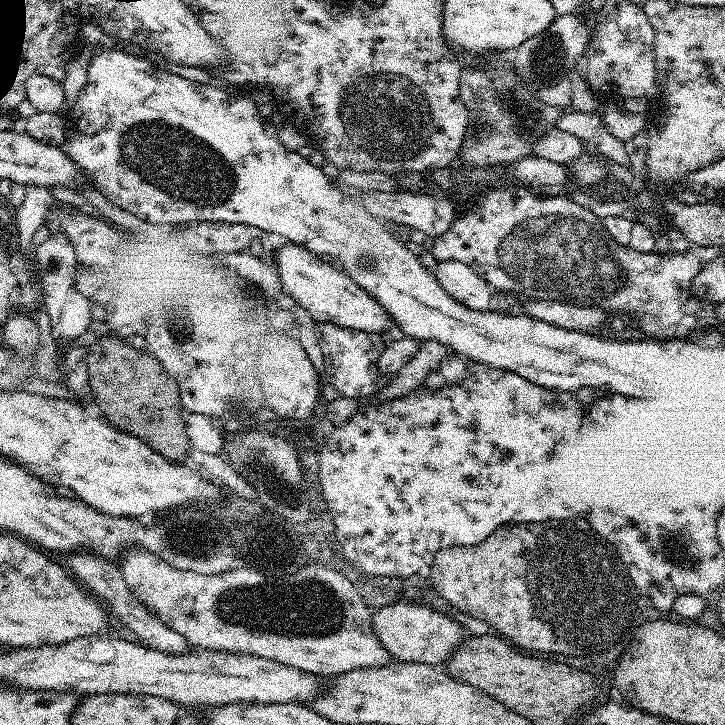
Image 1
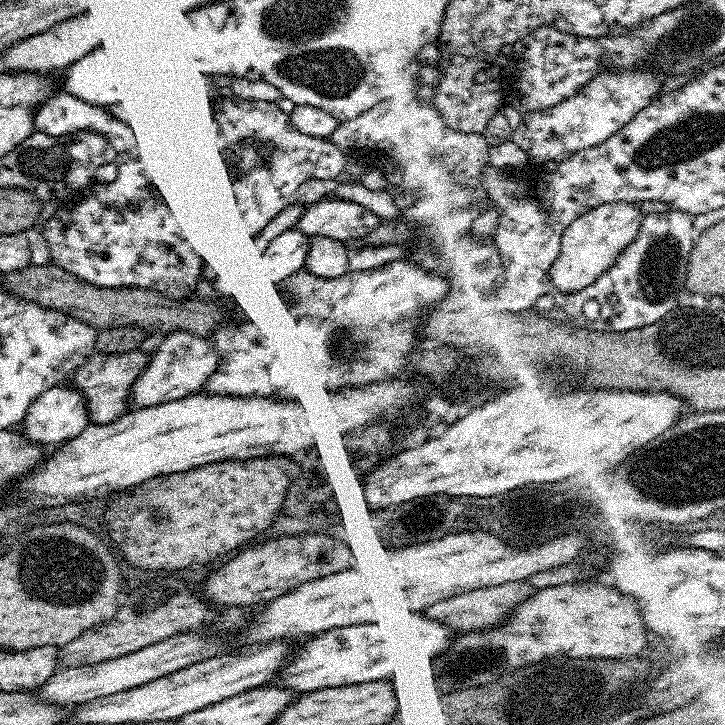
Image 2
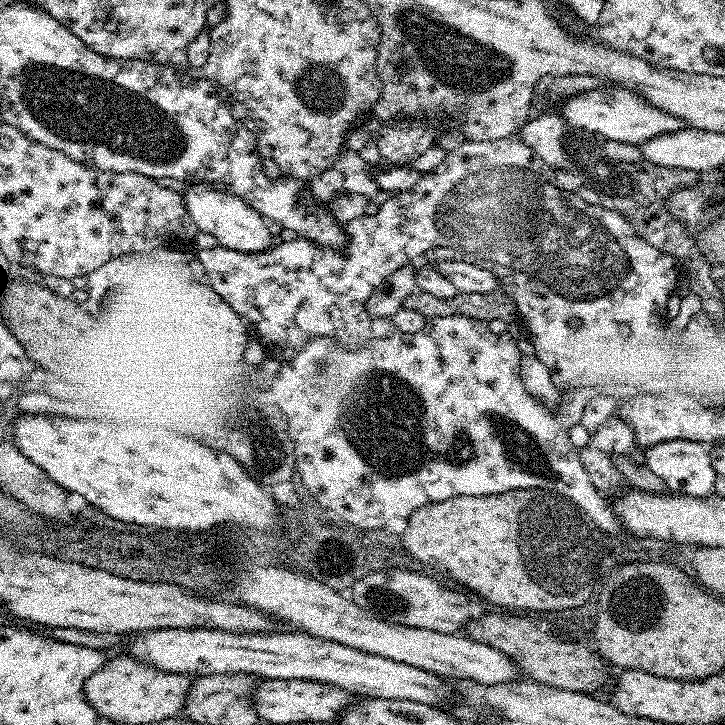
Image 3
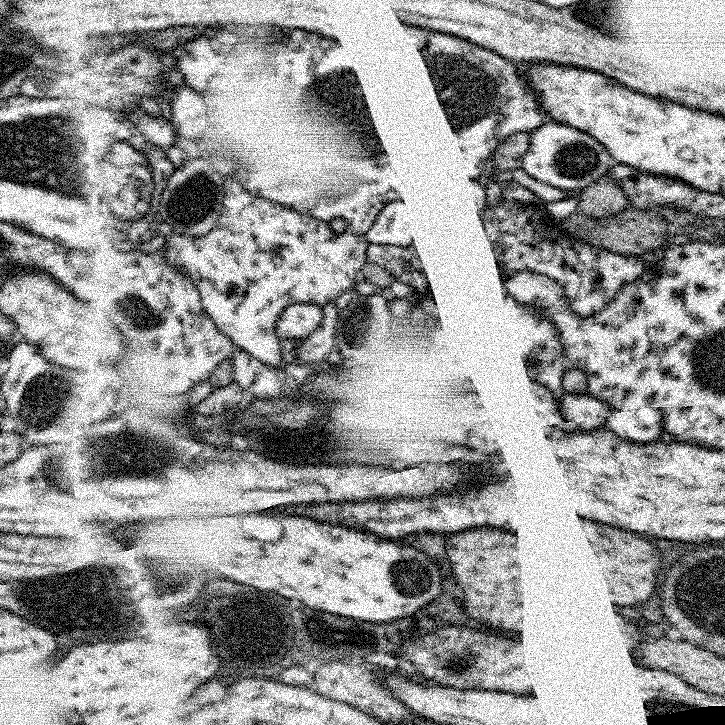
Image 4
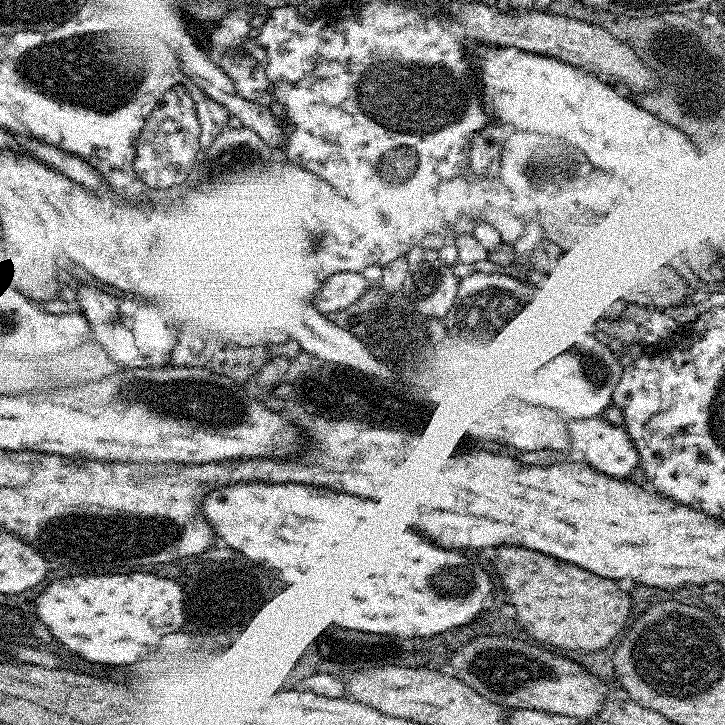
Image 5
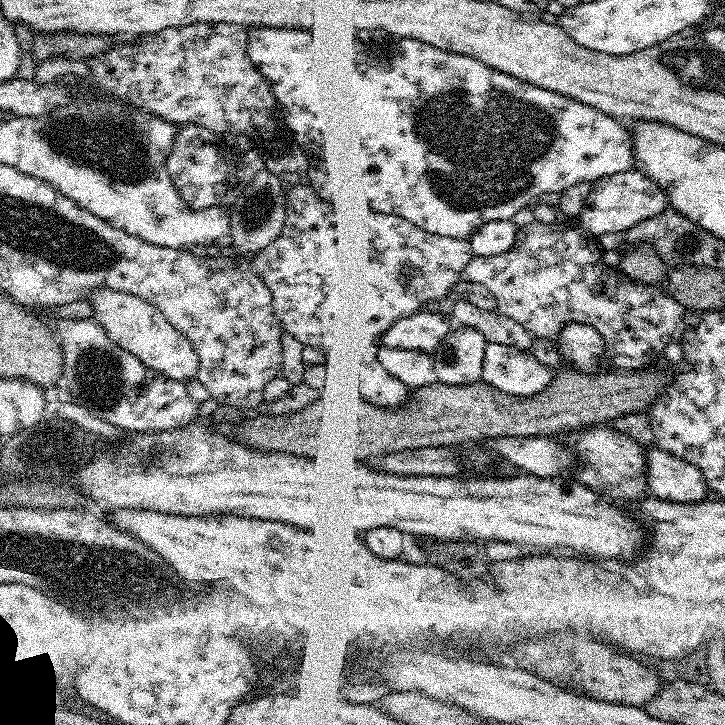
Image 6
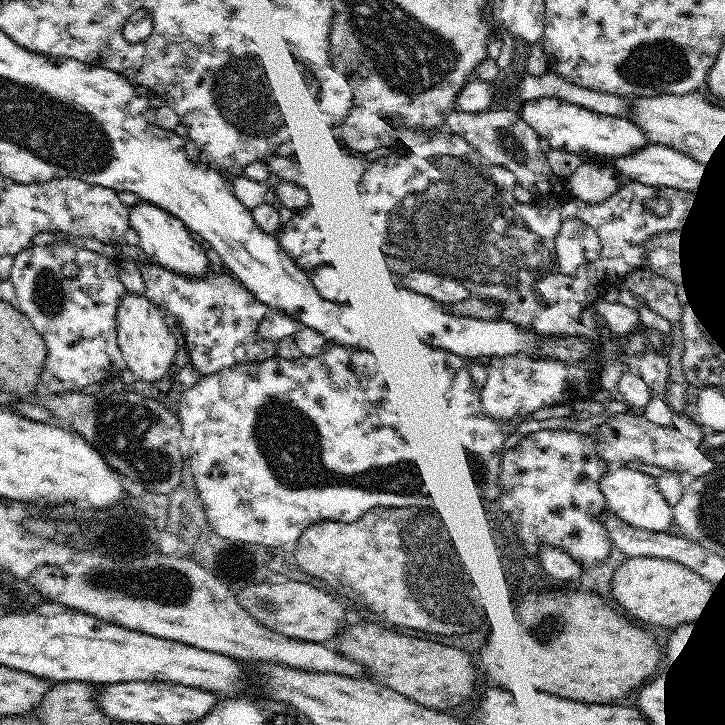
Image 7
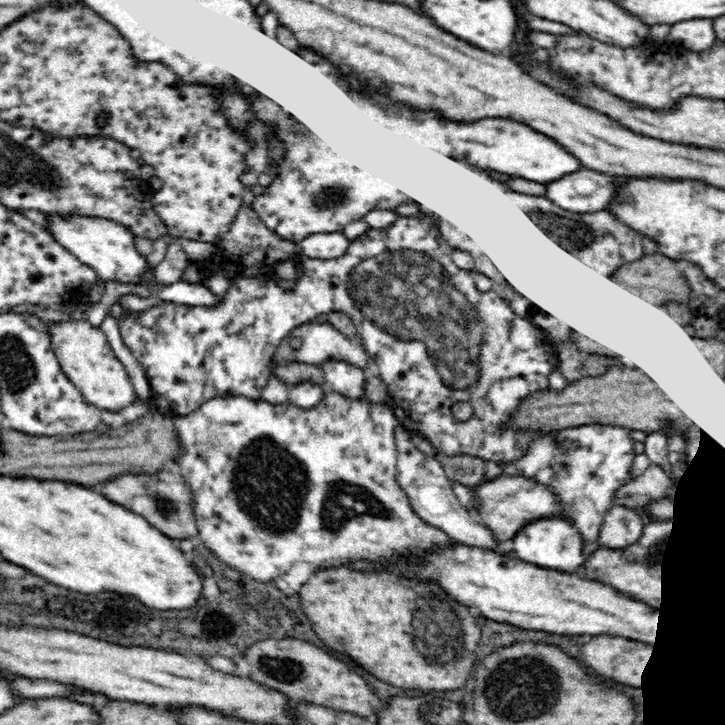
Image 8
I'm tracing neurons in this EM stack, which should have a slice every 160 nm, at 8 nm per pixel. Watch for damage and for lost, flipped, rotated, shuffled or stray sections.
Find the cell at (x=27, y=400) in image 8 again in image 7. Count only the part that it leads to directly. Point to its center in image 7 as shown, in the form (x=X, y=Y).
(x=78, y=318)

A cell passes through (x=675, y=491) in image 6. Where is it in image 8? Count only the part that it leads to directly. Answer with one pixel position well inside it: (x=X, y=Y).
(x=551, y=543)

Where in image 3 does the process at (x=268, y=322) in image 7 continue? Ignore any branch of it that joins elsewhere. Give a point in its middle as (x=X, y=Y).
(x=386, y=301)

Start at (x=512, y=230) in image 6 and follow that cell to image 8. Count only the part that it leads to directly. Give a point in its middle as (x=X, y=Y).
(x=323, y=246)

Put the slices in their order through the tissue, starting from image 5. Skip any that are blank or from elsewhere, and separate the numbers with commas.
5, 4, 6, 2, 8, 3, 7, 1

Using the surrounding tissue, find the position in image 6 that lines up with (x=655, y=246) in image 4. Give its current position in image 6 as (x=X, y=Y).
(x=695, y=301)

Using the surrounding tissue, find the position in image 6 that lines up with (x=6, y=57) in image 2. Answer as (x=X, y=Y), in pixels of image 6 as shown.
(x=715, y=130)

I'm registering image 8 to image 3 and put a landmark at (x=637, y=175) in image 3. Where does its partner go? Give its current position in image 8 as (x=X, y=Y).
(x=566, y=216)

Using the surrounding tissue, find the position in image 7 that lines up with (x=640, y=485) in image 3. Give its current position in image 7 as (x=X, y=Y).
(x=577, y=508)

